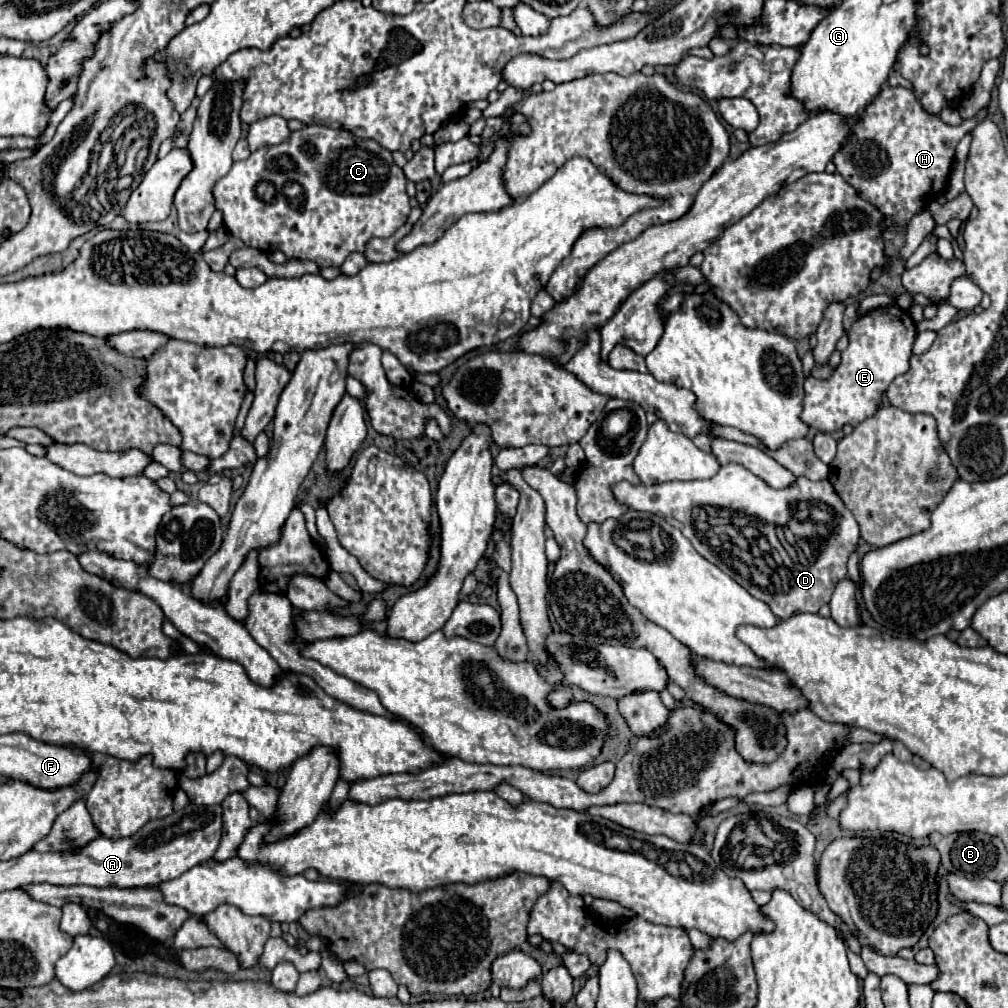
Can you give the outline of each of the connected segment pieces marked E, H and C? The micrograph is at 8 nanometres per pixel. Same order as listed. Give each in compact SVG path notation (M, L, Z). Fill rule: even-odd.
M892 304L860 316L852 324L848 340L850 344L842 354L842 362L828 380L816 380L810 376L804 382L800 418L818 432L834 432L844 424L858 426L864 418L876 414L880 398L890 382L908 370L908 360L912 356L912 346L916 340L916 324L908 310Z
M902 86L884 88L862 112L862 120L854 126L850 142L834 156L838 172L866 200L878 206L886 220L908 224L912 216L924 210L924 198L932 198L946 190L954 152L962 136L986 118L982 110L976 118L958 126L942 122L940 114L924 110L912 90Z
M320 124L304 126L302 130L290 132L290 136L270 148L260 148L250 154L250 158L242 162L234 162L232 170L218 180L214 188L216 208L224 214L224 228L244 240L246 246L274 252L280 250L286 258L312 260L320 268L342 266L342 262L352 252L364 252L368 238L382 236L388 238L402 224L408 222L410 214L410 198L406 194L408 178L404 178L402 168L398 168L392 160L392 152L384 150L376 140L356 138L352 132L344 128L328 128ZM258 182L262 182L262 192L270 198L262 198L258 194ZM292 184L300 186L298 196L286 200L284 186L292 188Z

